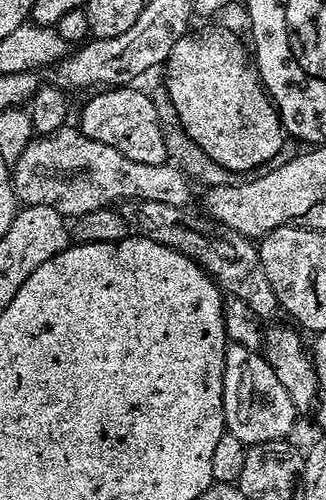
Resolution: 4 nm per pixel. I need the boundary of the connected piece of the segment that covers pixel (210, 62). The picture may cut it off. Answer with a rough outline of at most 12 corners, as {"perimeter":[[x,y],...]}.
{"perimeter":[[189,29],[162,73],[190,140],[233,172],[286,131],[232,34]]}

